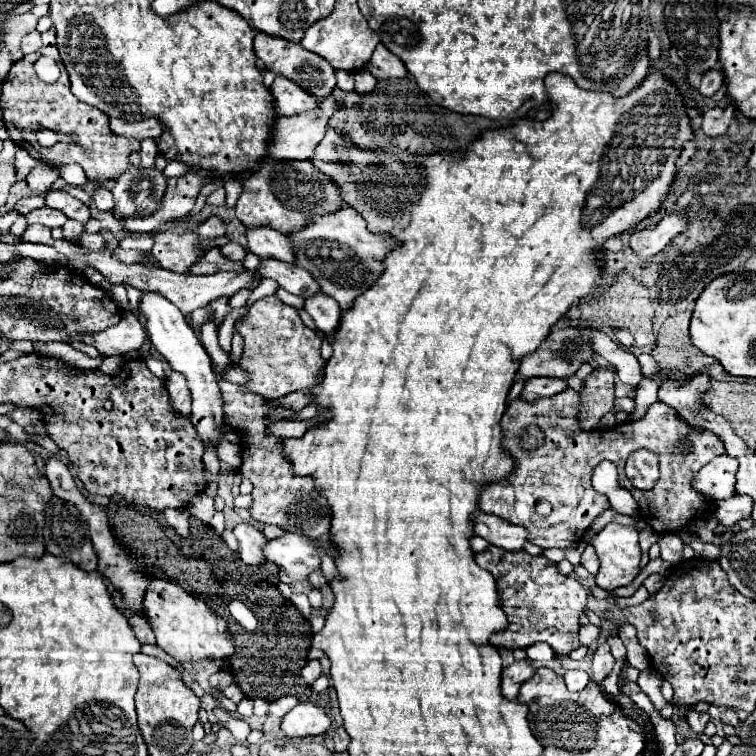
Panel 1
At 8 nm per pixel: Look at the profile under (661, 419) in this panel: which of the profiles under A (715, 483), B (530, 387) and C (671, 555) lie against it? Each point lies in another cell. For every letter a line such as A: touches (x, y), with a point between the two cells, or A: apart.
A: touches (695, 475)
B: touches (549, 396)
C: touches (668, 532)

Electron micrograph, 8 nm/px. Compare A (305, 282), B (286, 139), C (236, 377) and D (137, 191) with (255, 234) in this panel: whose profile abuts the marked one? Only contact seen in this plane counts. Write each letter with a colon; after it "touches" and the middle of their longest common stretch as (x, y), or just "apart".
A: touches (279, 260)
B: apart
C: apart
D: apart

